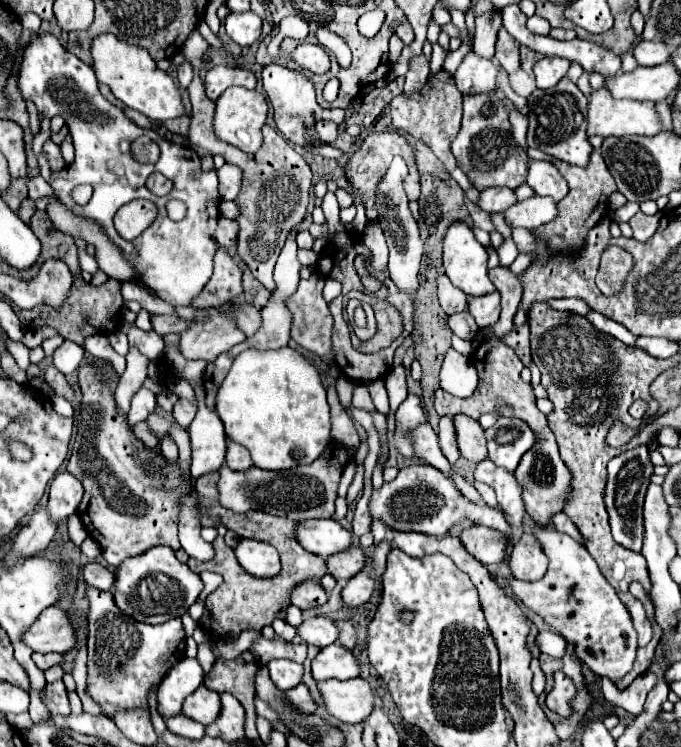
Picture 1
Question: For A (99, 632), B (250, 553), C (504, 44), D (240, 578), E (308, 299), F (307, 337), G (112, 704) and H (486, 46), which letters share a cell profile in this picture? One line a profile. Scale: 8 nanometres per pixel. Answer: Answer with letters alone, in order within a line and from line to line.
A G
B
C
D
E F
H

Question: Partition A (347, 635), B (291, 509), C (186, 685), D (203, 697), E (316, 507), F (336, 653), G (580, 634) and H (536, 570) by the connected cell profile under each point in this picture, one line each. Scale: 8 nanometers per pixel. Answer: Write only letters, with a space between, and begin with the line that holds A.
A
B E
C
D
F
G
H

